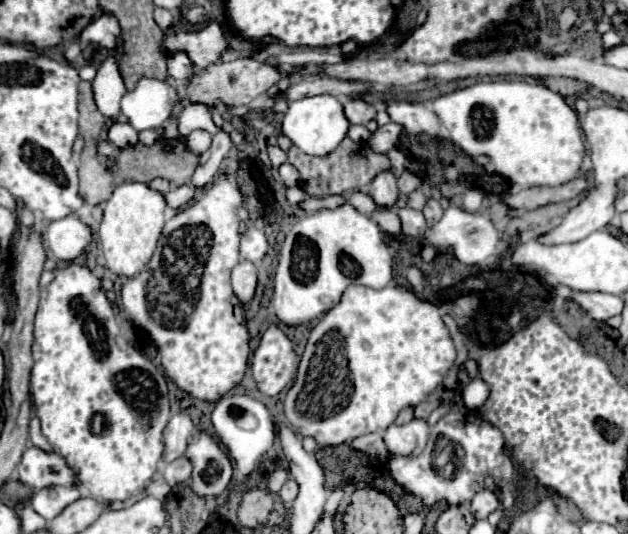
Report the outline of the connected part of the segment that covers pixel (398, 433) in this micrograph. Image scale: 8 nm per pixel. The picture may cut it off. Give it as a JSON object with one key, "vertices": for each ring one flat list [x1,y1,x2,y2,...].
{"vertices":[[413,418,411,422,407,422,403,426,391,424,383,434,385,446,395,456,417,456,417,454,421,454,421,450,427,444,427,438,429,438,429,424,421,418]]}

